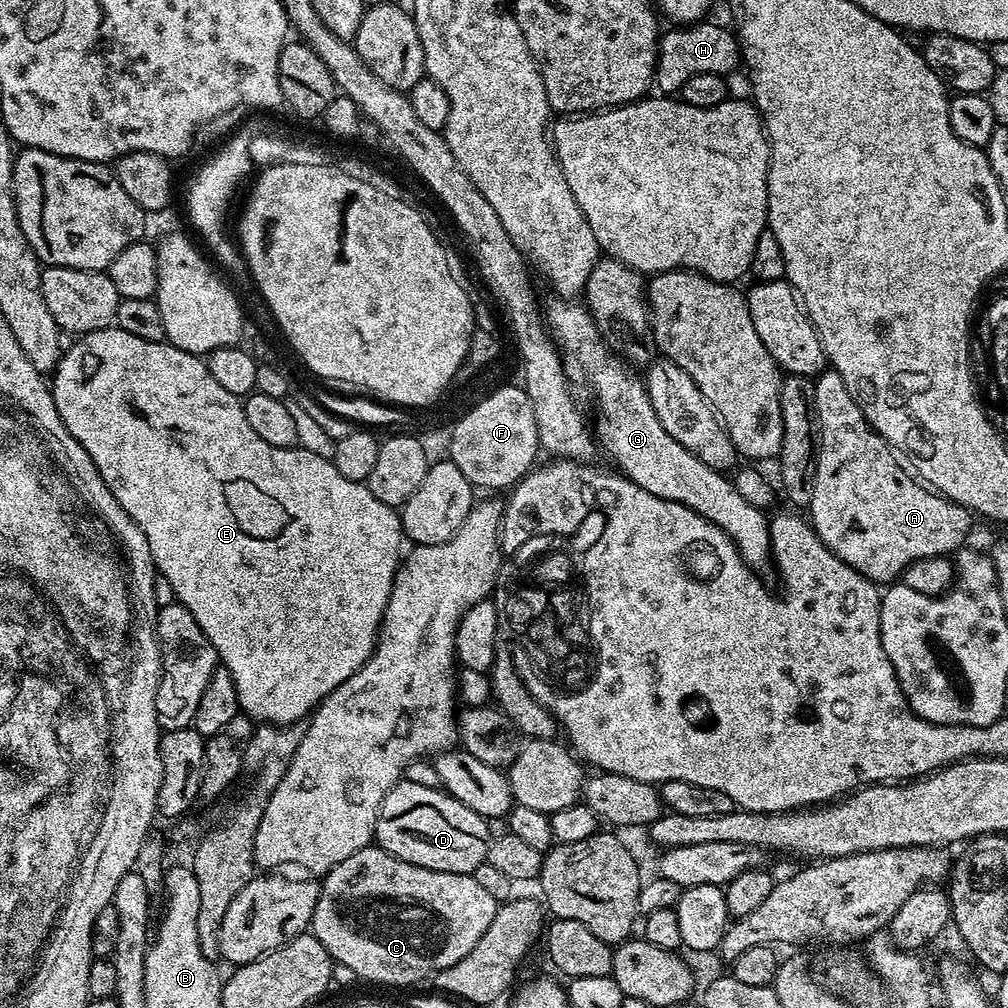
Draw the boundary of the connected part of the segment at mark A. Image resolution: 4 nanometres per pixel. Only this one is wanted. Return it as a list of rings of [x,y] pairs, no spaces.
[[[825,370],[815,377],[815,382],[820,438],[810,523],[822,543],[877,586],[899,581],[914,560],[948,556],[965,547],[973,513],[914,478],[858,410],[846,382],[836,372]]]

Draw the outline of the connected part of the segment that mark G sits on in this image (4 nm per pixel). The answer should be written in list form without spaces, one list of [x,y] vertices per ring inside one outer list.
[[[556,298],[553,301],[553,304],[549,308],[547,305],[546,308],[546,323],[552,339],[556,341],[556,346],[560,349],[569,385],[581,384],[592,395],[592,404],[596,407],[594,436],[602,452],[605,452],[610,459],[616,460],[617,466],[615,465],[615,467],[627,479],[633,480],[642,490],[663,500],[678,502],[682,506],[694,510],[702,518],[714,522],[714,526],[721,528],[735,542],[738,554],[744,559],[745,566],[757,574],[764,574],[764,571],[770,568],[773,563],[772,539],[768,529],[770,520],[765,509],[750,506],[750,502],[746,502],[746,498],[742,498],[742,494],[738,494],[731,479],[723,471],[706,466],[706,462],[702,462],[702,458],[690,454],[690,450],[686,450],[686,446],[682,446],[682,442],[674,442],[674,438],[670,438],[670,434],[666,434],[662,422],[658,422],[658,414],[654,414],[654,406],[650,402],[648,389],[644,387],[643,379],[639,375],[635,376],[632,373],[635,371],[621,360],[600,337],[600,331],[596,328],[596,319],[583,303],[573,302],[568,298]]]

